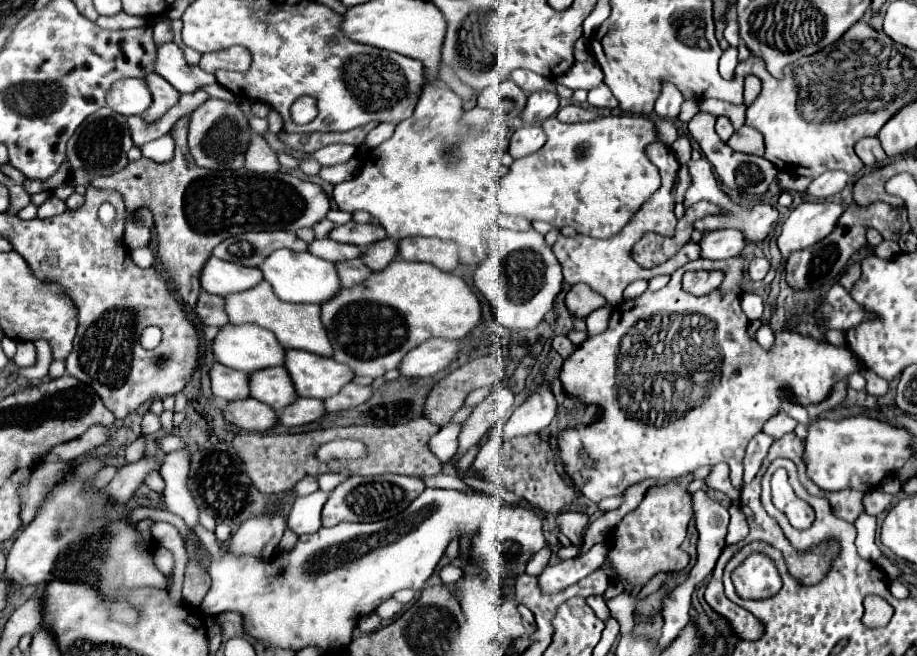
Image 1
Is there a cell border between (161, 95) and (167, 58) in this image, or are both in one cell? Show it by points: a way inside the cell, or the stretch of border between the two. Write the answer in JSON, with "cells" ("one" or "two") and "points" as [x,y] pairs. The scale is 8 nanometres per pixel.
{"cells":"two","points":[[154,72],[166,79],[181,94]]}

